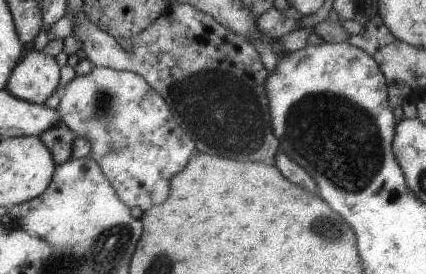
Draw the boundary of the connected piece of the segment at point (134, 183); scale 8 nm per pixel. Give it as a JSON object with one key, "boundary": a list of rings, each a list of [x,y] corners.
{"boundary":[[[94,66],[84,75],[75,75],[61,87],[61,96],[56,109],[60,122],[37,135],[50,151],[56,165],[69,158],[75,137],[87,139],[89,143],[87,157],[99,165],[118,199],[129,208],[136,205],[144,210],[162,203],[169,194],[169,179],[184,169],[190,154],[195,151],[194,142],[176,123],[165,99],[154,91],[141,75],[133,71]]]}

